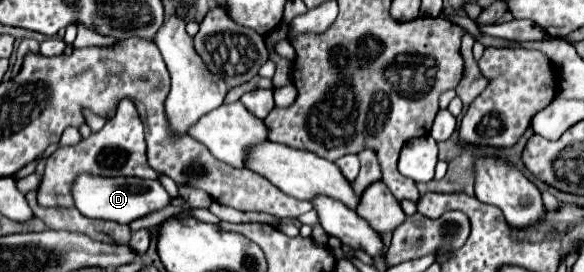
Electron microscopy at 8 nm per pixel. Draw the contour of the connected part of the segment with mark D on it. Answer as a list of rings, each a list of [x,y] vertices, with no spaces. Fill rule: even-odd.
[[[81,174],[73,184],[75,208],[89,218],[115,220],[121,224],[129,224],[137,218],[143,218],[155,210],[161,210],[171,204],[169,192],[163,188],[159,180],[143,180],[143,178],[101,178],[91,174]]]

